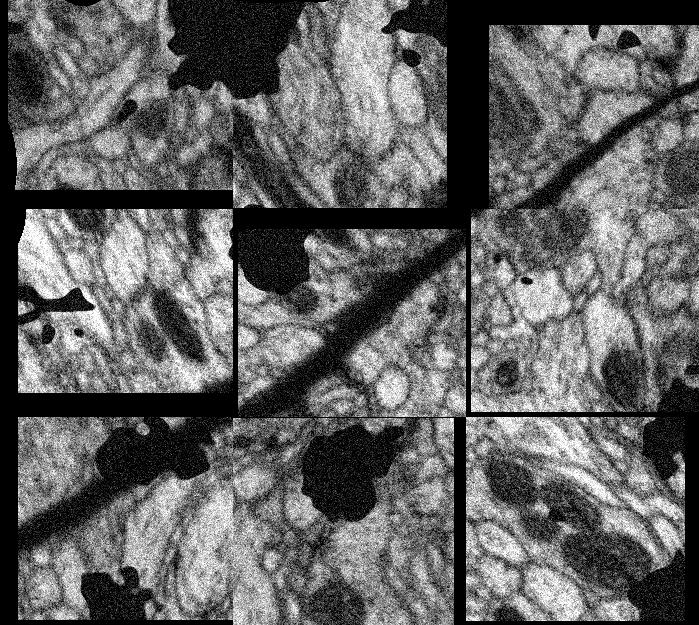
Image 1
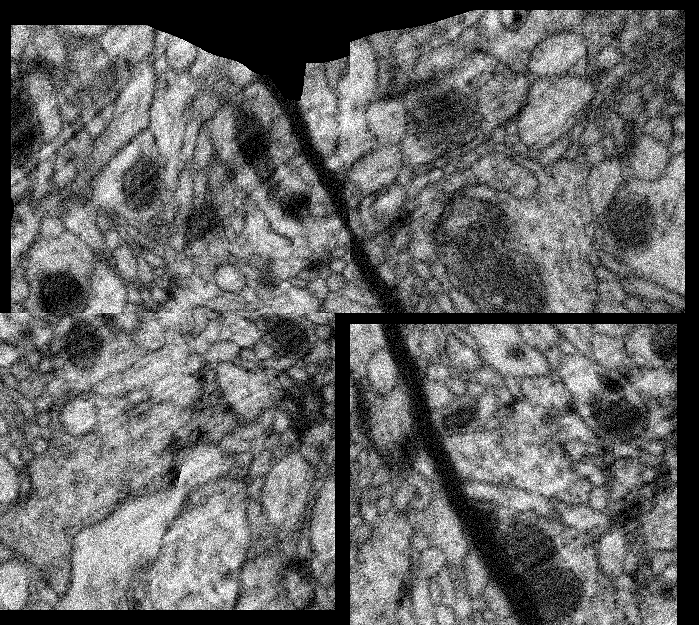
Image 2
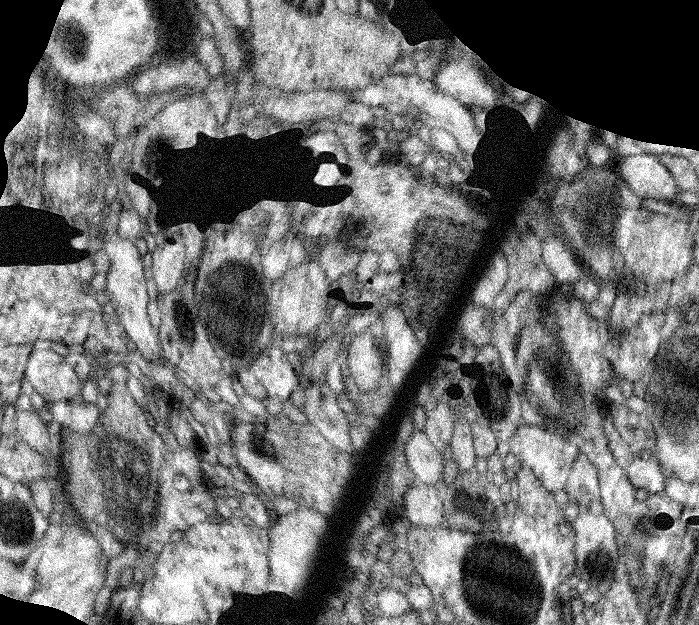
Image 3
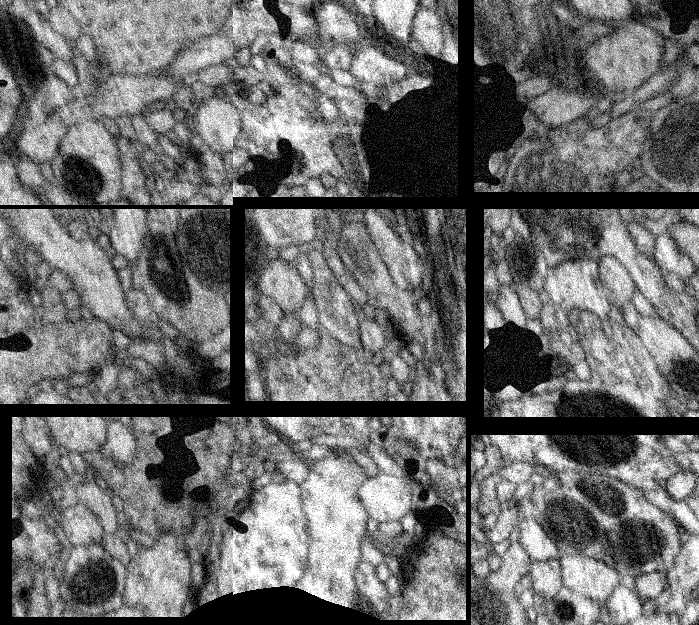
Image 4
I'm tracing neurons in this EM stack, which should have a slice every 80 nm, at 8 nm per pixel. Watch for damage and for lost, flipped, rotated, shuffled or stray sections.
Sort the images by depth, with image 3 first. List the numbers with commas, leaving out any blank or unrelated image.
3, 4, 1, 2

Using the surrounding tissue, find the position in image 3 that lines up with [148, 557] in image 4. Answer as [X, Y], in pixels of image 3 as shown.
[76, 533]

